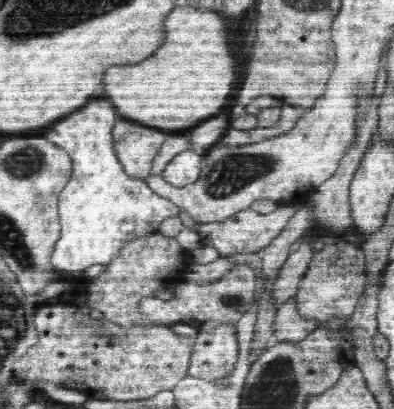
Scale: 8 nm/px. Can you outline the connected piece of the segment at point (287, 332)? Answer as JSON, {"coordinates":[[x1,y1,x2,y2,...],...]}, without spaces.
{"coordinates":[[296,298,279,305,274,320,272,342,297,342,318,328,318,320,304,320,298,314]]}

